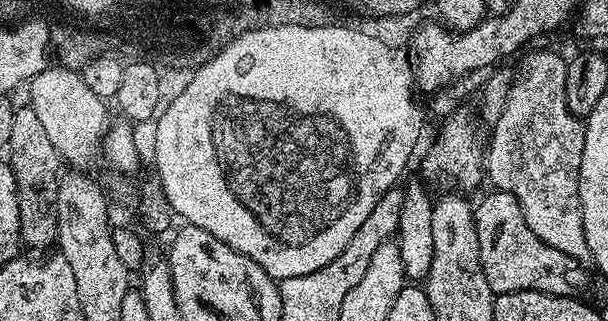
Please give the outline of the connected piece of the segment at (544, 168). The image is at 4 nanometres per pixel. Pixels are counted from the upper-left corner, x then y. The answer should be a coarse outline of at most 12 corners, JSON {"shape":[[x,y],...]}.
{"shape":[[529,54],[486,176],[538,239],[589,259],[568,63]]}

